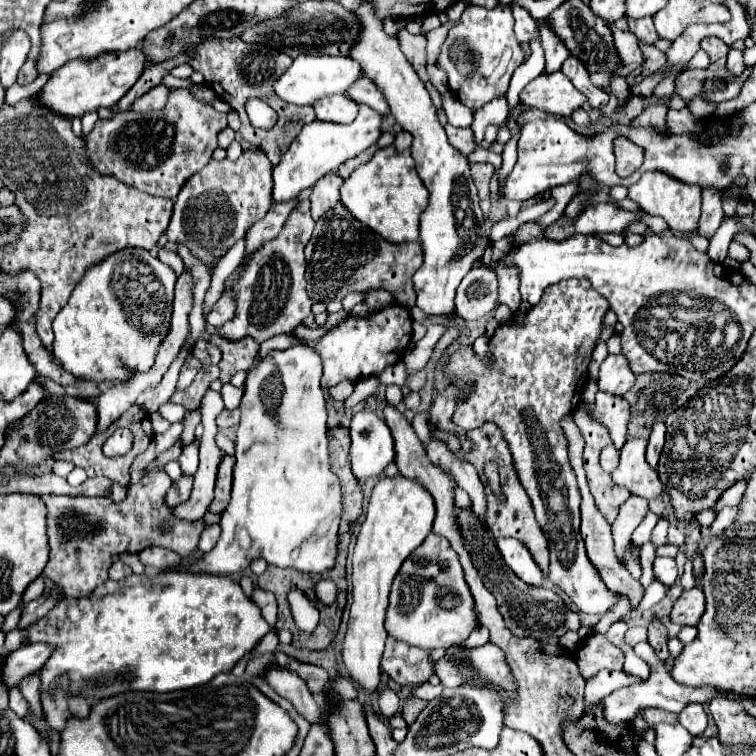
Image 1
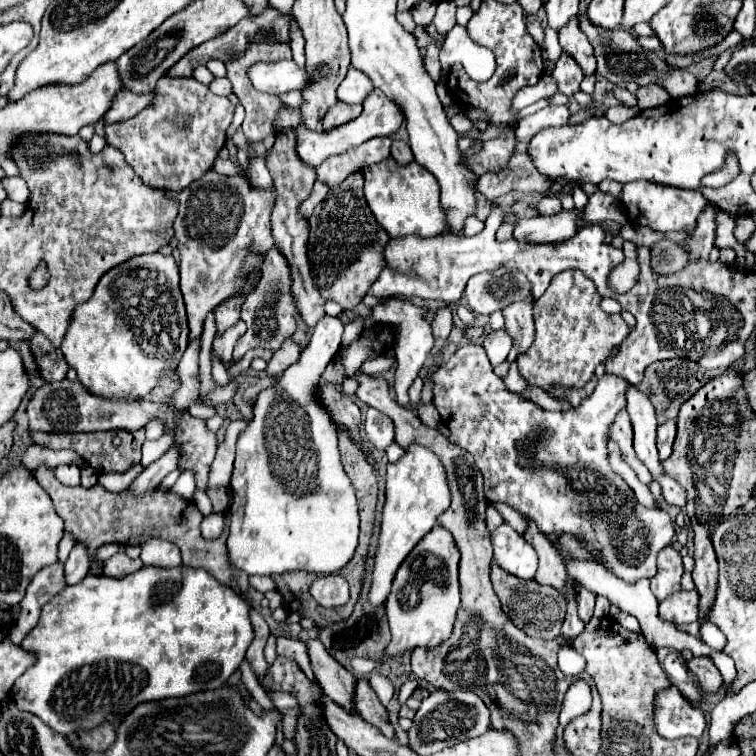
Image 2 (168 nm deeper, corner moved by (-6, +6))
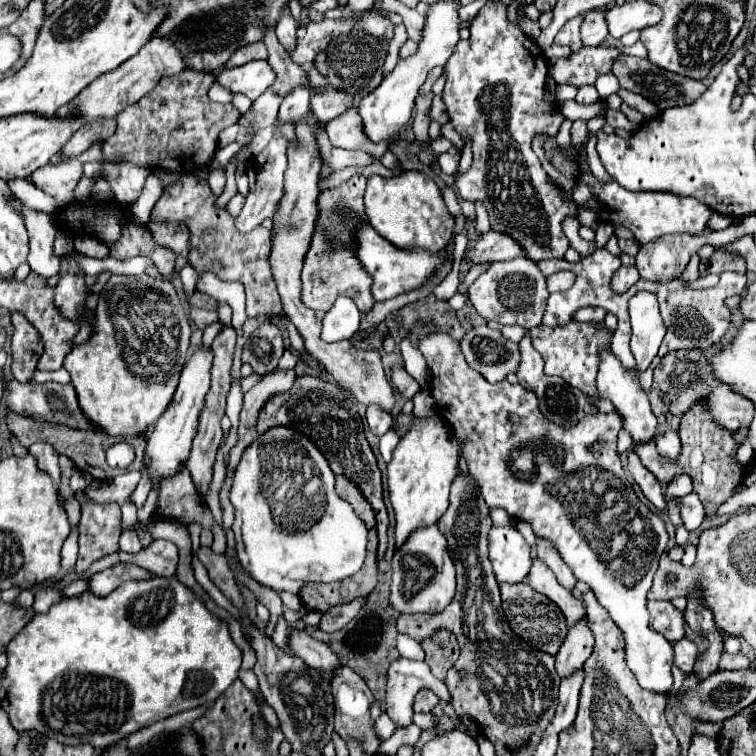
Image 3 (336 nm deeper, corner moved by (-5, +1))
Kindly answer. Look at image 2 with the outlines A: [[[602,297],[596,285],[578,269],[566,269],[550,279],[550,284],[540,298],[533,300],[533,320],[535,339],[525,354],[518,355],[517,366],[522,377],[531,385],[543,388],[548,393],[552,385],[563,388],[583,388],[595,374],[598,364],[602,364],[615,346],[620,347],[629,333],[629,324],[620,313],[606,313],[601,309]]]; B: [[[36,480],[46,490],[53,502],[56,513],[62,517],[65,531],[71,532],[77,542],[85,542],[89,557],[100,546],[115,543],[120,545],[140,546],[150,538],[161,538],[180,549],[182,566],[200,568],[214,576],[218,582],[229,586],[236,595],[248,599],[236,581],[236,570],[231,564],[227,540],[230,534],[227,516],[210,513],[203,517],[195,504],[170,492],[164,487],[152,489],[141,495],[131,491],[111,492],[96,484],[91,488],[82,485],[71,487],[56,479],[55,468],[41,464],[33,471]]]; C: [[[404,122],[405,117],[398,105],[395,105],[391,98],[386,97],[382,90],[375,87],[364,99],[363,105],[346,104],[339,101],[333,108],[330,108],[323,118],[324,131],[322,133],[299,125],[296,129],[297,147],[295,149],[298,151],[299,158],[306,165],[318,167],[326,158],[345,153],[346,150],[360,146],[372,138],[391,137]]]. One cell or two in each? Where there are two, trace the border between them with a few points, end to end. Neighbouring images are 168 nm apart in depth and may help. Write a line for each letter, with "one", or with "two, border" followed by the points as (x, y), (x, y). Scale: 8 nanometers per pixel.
A: one
B: two, border (203, 517), (199, 529), (205, 538), (218, 538), (223, 532), (226, 519)
C: two, border (363, 105), (361, 111), (353, 119), (324, 131)

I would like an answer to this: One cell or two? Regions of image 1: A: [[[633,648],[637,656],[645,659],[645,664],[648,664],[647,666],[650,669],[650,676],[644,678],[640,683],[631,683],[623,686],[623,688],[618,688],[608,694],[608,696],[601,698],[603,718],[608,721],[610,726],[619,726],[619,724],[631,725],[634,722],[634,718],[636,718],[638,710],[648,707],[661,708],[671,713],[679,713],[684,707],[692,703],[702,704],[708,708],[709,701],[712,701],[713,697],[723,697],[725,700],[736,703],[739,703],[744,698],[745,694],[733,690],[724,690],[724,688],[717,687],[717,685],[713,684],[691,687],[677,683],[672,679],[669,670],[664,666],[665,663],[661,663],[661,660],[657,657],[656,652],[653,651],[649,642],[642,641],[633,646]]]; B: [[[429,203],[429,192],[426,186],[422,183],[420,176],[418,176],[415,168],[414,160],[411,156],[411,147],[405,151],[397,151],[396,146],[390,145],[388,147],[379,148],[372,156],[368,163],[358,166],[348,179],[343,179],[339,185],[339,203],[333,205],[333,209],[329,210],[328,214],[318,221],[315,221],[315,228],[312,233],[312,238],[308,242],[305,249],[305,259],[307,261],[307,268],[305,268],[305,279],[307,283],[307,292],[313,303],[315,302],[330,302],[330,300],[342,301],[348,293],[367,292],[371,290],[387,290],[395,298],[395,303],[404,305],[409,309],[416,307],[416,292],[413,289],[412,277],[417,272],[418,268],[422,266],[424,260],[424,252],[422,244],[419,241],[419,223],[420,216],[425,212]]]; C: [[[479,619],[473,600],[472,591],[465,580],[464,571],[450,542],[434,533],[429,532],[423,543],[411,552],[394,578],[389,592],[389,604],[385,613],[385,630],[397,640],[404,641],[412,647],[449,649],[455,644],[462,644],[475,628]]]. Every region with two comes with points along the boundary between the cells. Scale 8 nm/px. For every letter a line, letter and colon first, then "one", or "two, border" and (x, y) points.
A: one
B: two, border (339, 203), (360, 222), (389, 241), (394, 243), (418, 241)
C: one

